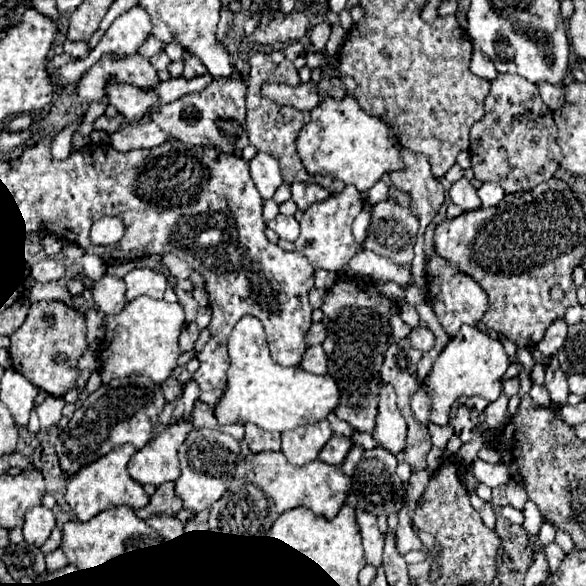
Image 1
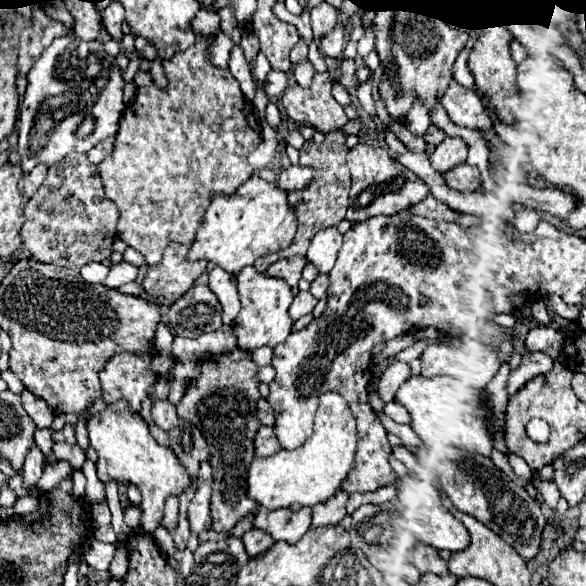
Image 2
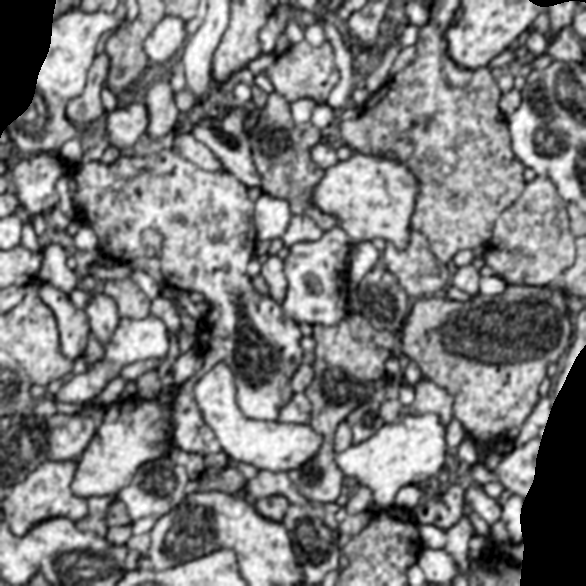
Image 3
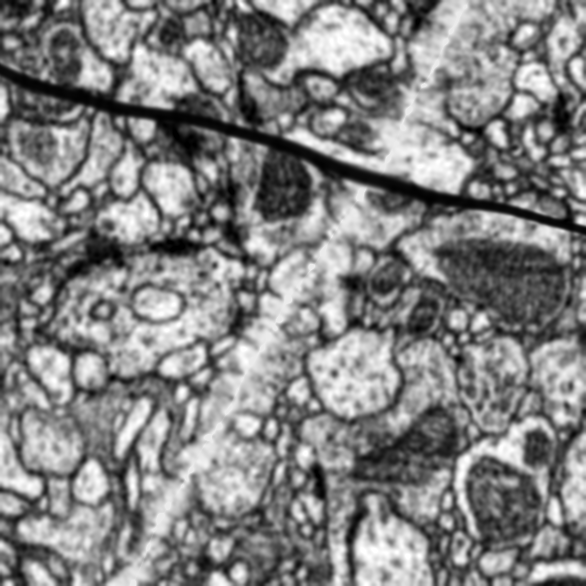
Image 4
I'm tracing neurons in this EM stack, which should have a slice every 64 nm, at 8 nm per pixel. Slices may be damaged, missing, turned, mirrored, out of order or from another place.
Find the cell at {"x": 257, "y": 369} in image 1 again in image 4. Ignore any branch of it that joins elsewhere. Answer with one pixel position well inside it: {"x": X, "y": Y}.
{"x": 441, "y": 168}

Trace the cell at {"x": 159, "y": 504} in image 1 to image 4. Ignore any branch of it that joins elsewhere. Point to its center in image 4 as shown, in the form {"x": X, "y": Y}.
{"x": 193, "y": 24}

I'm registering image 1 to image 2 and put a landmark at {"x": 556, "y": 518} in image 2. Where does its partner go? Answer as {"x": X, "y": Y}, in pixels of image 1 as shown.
{"x": 40, "y": 442}

